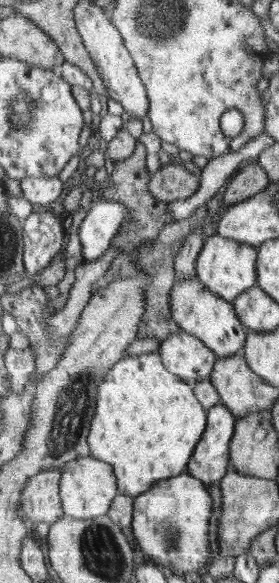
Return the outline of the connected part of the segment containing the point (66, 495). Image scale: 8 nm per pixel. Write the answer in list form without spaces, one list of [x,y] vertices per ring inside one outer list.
[[[93,456],[70,461],[63,468],[60,496],[64,513],[80,520],[90,520],[110,512],[114,499],[119,495],[118,477],[114,467]]]

